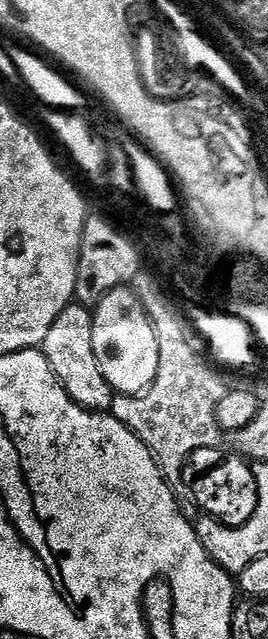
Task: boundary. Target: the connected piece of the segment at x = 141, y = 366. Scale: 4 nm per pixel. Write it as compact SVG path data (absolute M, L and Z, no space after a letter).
M131 287L116 288L101 298L92 312L94 356L113 393L124 398L140 398L152 387L160 369L156 328L144 302Z

